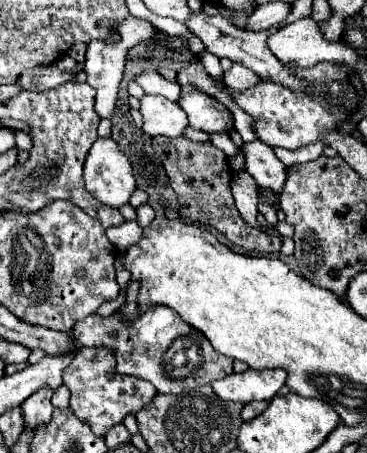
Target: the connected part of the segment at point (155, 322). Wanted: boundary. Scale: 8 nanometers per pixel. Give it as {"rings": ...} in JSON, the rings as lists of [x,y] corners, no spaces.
{"rings":[[[152,306],[148,312],[140,316],[136,314],[132,324],[120,322],[120,318],[114,314],[108,318],[92,314],[82,322],[76,322],[72,334],[82,346],[104,346],[114,350],[118,362],[116,370],[120,374],[148,380],[160,394],[182,394],[232,374],[234,360],[212,350],[212,344],[168,306]]]}

